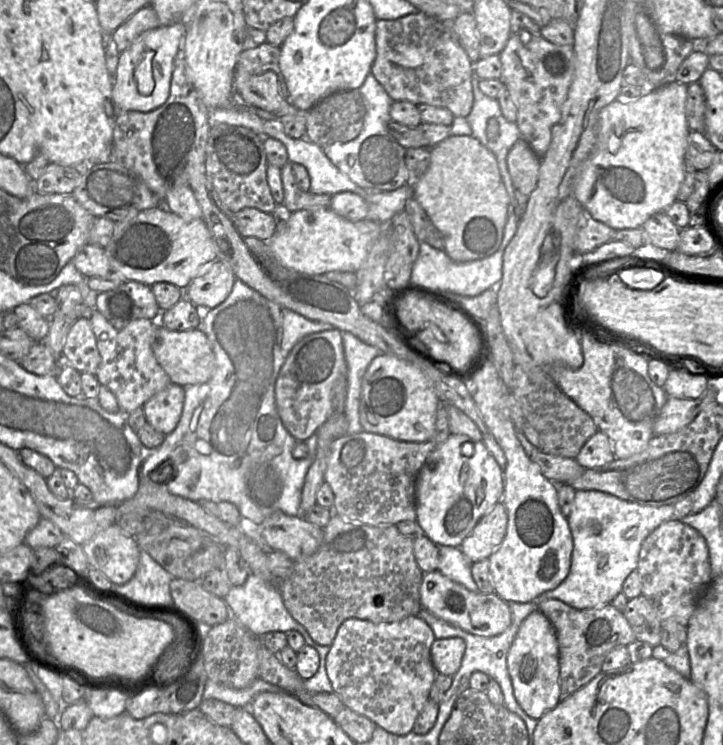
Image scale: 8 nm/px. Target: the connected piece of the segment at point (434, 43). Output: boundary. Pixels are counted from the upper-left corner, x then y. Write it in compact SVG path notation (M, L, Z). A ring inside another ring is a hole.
M417 11L395 20L376 21L376 57L371 74L394 101L409 101L446 108L455 117L467 117L473 105L472 75L474 63L455 38L448 23Z

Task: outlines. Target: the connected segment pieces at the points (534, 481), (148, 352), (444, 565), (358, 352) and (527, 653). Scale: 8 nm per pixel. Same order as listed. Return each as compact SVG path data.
M492 360L478 371L472 380L466 382L467 390L473 397L489 432L502 448L506 457L504 468L504 491L501 501L508 514L506 535L501 545L489 557L489 572L494 593L506 602L532 602L541 593L553 590L567 577L571 566L573 538L558 504L558 485L547 479L540 467L525 452L516 435L516 427L507 408L508 387L500 378Z
M97 309L90 311L88 319L101 356L95 376L101 385L108 387L116 396L120 411L130 414L137 408L143 407L150 398L172 383L153 351L159 325L157 322L140 318L131 321L122 329L117 329Z
M439 546L437 570L469 591L479 592L471 574L471 564L459 547Z
M343 331L343 347L346 364L348 367L348 389L345 402L345 416L348 420L348 434L361 432L360 423L360 396L364 374L370 363L381 351L369 345L351 332Z
M539 609L529 614L522 622L508 651L507 669L514 697L529 717L539 720L561 701L557 634L549 619Z

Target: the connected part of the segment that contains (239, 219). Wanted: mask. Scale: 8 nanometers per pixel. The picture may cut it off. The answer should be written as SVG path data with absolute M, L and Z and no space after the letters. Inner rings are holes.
M244 208L231 214L231 218L244 236L269 241L276 232L276 222L273 215L256 208Z

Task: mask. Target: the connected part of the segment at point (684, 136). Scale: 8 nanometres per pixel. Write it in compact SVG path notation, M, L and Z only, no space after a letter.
M672 80L656 89L642 89L642 95L637 100L620 101L616 99L601 109L598 119L598 135L595 148L580 166L573 185L573 195L583 208L591 214L592 218L615 230L641 228L651 216L658 212L665 212L665 210L677 200L677 194L685 179L684 162L690 132L685 114L687 85L688 84Z

